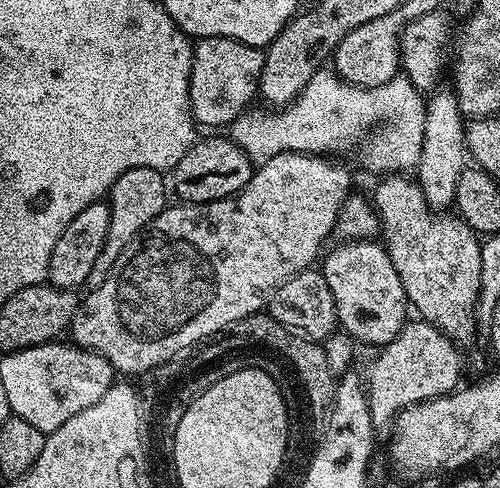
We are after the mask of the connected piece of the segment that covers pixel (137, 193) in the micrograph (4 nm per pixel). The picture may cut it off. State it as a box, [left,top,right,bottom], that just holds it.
[87,167,169,289]

